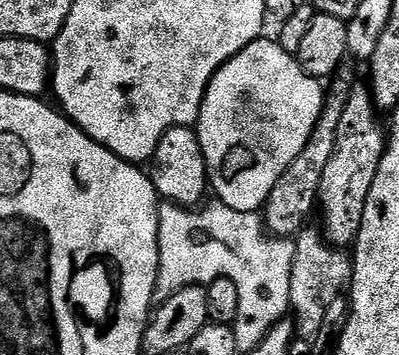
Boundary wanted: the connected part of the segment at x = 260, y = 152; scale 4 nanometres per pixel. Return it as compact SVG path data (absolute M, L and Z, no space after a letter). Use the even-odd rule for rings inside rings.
M260 39L249 43L249 47L245 47L237 55L233 55L233 59L229 59L217 70L209 83L205 99L201 103L201 111L197 122L201 151L205 155L205 163L207 164L207 180L210 192L219 196L216 197L218 204L233 207L233 211L241 211L242 213L259 213L266 205L269 199L269 191L273 191L273 187L277 187L277 179L281 179L281 175L285 175L285 167L289 167L289 163L293 163L293 159L297 159L297 155L301 155L301 151L305 147L305 143L309 141L309 135L313 133L313 127L317 125L317 119L323 110L324 82L303 73L302 67L300 67L296 58L292 54L286 53L279 46L278 40L267 40Z

